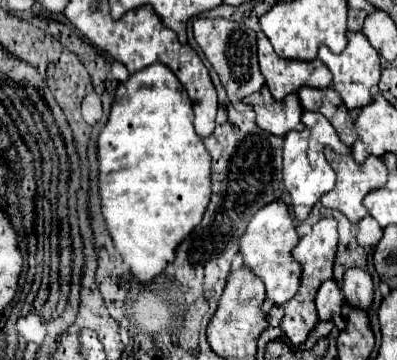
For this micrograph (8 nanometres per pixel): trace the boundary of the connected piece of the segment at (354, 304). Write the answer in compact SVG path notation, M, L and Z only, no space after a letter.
M351 268L343 278L343 296L351 308L369 310L373 302L373 282L367 270Z

